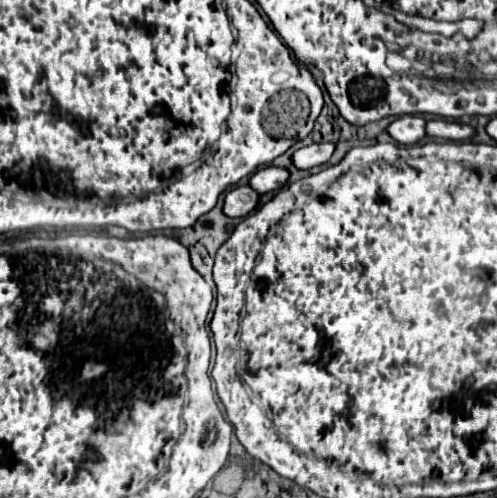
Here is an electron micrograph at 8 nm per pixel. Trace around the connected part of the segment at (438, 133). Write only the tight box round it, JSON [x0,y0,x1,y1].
[428,119,476,141]

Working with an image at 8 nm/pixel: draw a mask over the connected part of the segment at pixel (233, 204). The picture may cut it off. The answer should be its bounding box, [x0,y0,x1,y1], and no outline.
[224,185,260,217]

